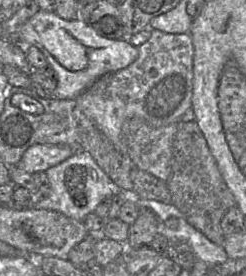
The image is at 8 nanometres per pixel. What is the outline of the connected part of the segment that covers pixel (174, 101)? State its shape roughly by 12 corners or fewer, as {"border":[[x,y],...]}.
{"border":[[152,29],[126,68],[77,106],[126,155],[138,117],[180,122],[191,108],[189,33]]}

